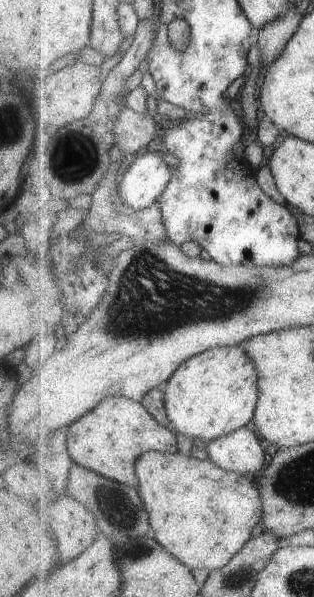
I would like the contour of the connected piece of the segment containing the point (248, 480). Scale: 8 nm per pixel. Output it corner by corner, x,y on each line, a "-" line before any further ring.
149,451
136,462
136,474
156,540
192,570
224,568
244,549
254,526
262,521
262,496
253,477
228,472
211,459

